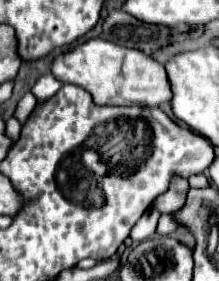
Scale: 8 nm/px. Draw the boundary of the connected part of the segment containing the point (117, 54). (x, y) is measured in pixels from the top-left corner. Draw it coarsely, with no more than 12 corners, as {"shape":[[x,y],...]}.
{"shape":[[101,37],[57,55],[51,73],[95,105],[159,107],[161,63]]}

